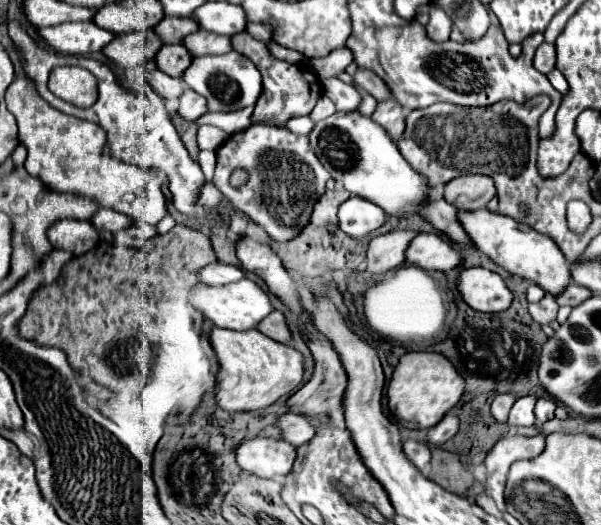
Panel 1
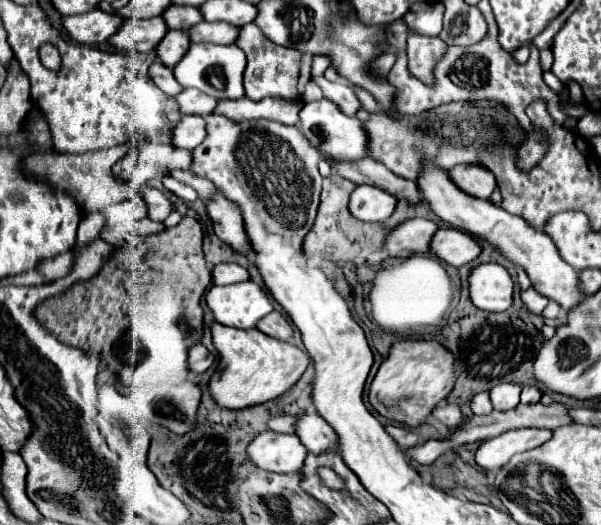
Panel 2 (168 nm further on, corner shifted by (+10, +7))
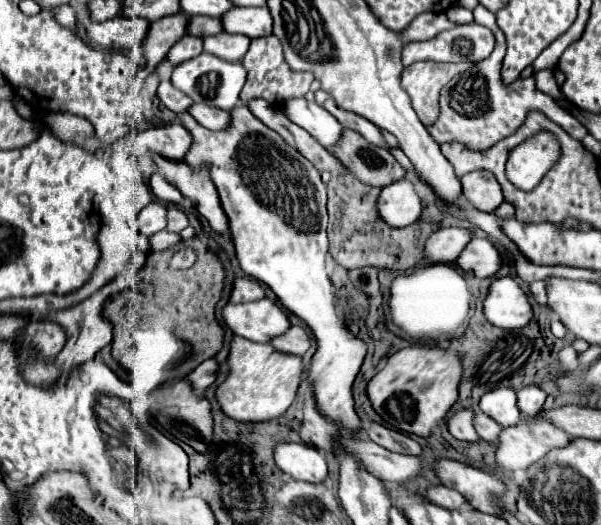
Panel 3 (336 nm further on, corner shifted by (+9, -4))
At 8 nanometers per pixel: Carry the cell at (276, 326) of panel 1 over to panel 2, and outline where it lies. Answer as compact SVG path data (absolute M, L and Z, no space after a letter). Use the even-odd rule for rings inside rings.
M272 311L268 313L266 317L262 317L256 325L262 333L274 337L274 339L280 339L280 341L290 341L292 339L292 325L288 323L288 319L278 313L278 311Z

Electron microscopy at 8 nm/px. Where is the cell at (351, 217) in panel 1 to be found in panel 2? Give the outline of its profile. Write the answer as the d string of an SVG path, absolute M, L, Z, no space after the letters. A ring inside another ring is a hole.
M358 185L348 201L348 211L352 217L360 221L384 221L392 215L396 205L396 197L390 193L384 193L382 189L376 189L372 185Z

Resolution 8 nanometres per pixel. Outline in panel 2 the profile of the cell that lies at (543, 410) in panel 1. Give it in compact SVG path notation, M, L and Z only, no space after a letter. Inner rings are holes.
M524 387L522 395L520 395L520 403L534 405L534 403L540 401L540 397L542 397L542 391L538 387Z

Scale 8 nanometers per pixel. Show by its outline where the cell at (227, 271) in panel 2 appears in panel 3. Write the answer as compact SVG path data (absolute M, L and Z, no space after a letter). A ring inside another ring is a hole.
M237 278L231 292L231 302L255 302L265 298L265 286L253 278Z

